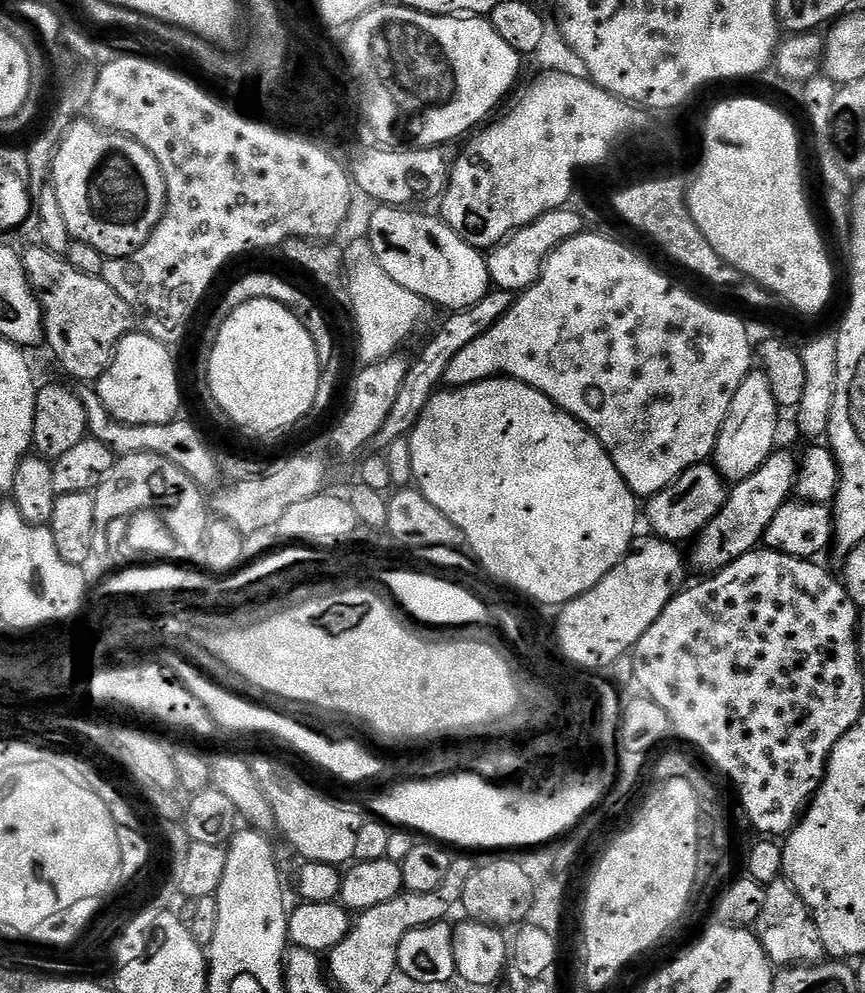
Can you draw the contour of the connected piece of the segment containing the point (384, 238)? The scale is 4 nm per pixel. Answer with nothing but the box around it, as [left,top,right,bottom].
[366,207,493,313]

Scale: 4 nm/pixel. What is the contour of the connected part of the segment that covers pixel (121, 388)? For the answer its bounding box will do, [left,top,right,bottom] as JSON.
[95,330,180,426]

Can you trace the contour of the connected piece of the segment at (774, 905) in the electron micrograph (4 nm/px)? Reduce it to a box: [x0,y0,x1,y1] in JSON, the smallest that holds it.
[754,878,825,966]

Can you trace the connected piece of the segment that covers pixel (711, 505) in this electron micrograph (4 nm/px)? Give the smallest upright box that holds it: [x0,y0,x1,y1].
[647,462,729,540]

